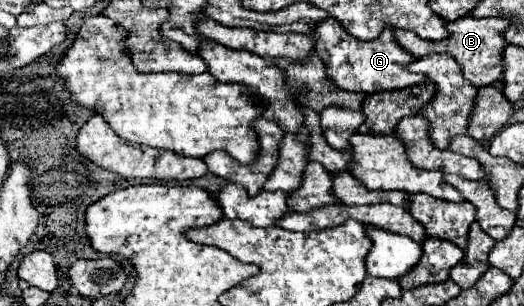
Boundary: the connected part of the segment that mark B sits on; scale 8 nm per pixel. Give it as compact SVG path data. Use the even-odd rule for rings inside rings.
M464 17L464 19L456 19L456 21L448 21L446 23L450 37L440 39L440 41L428 41L428 39L420 39L418 35L414 35L412 31L394 31L394 37L398 41L398 45L414 55L414 57L422 57L428 53L448 53L452 55L458 65L462 67L462 75L464 79L468 79L474 87L486 87L488 83L494 83L496 79L502 77L502 49L506 45L502 33L504 27L508 27L506 19L474 19L474 17Z

